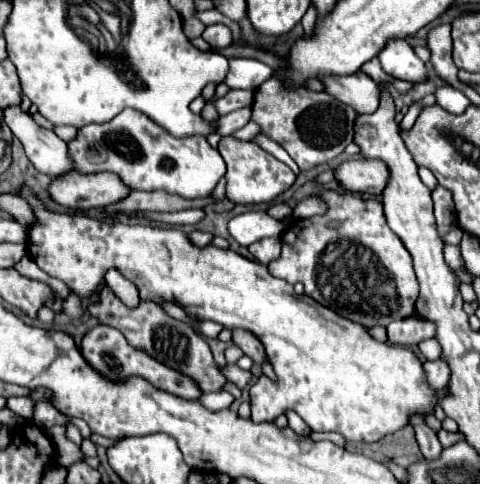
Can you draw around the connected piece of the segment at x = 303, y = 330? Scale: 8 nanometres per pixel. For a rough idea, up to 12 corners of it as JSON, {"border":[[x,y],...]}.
{"border":[[31,206],[29,256],[91,298],[245,328],[253,422],[377,442],[433,414],[409,348],[179,228]]}

